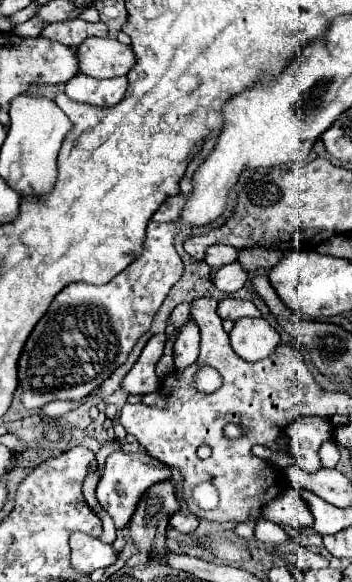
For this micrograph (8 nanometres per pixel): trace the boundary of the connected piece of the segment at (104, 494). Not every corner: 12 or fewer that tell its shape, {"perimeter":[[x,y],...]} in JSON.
{"perimeter":[[145,450],[107,456],[97,500],[125,528],[141,494],[171,478]]}

